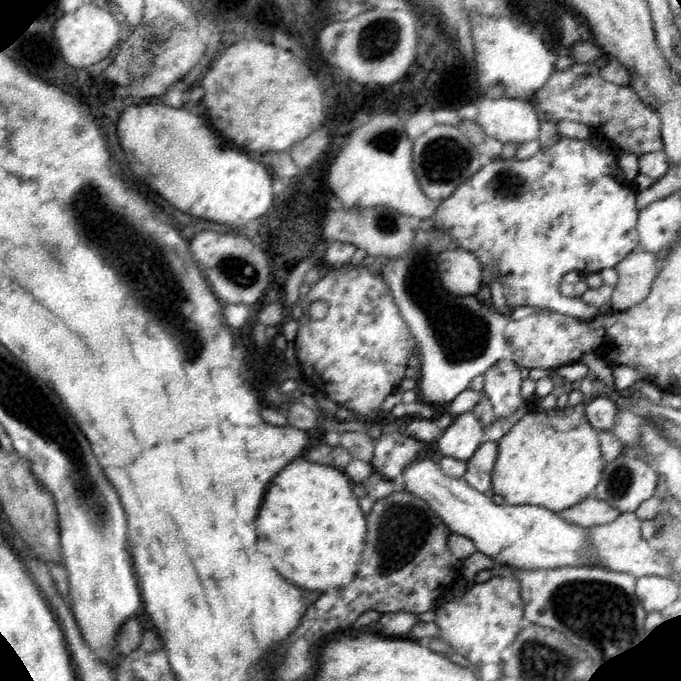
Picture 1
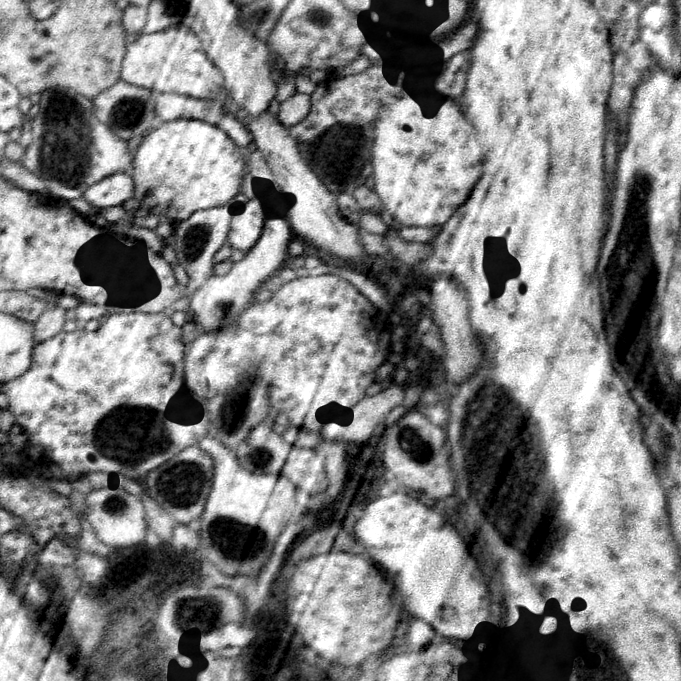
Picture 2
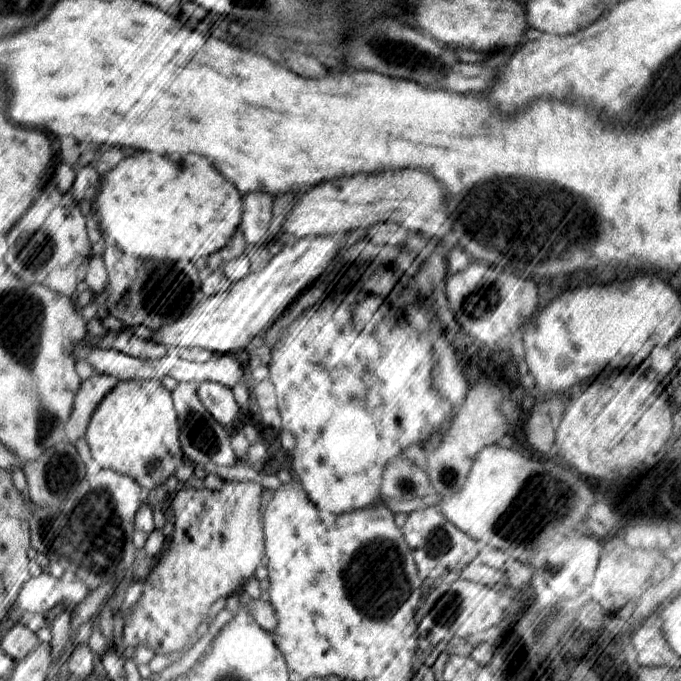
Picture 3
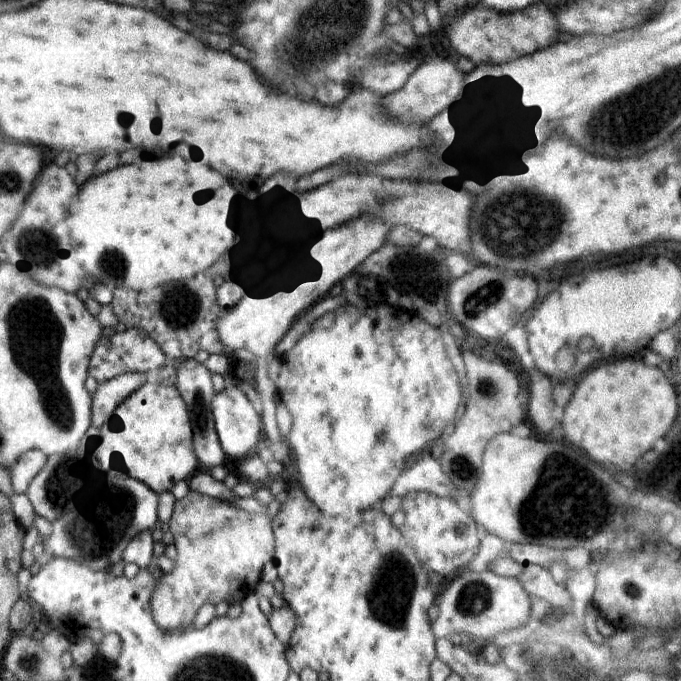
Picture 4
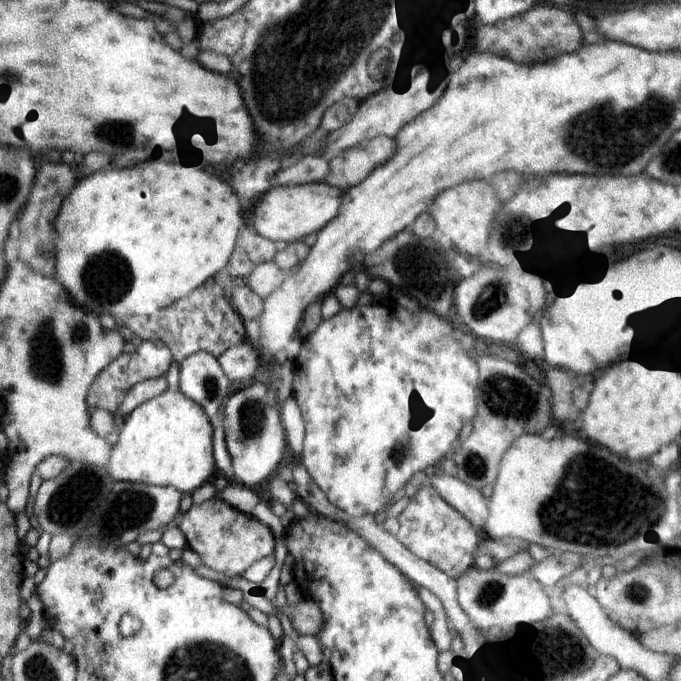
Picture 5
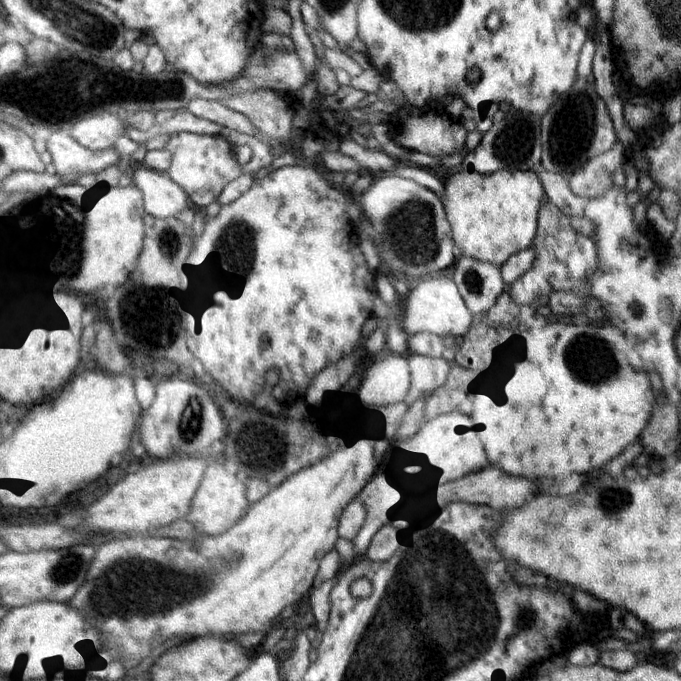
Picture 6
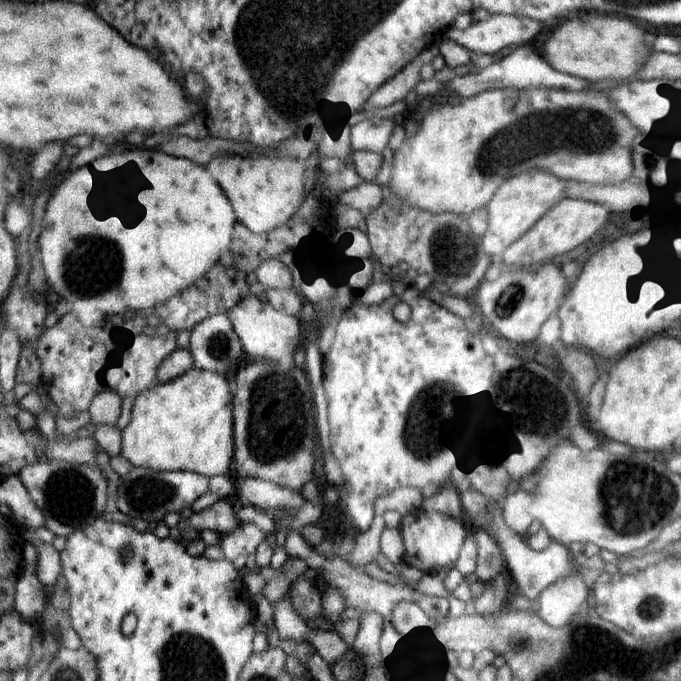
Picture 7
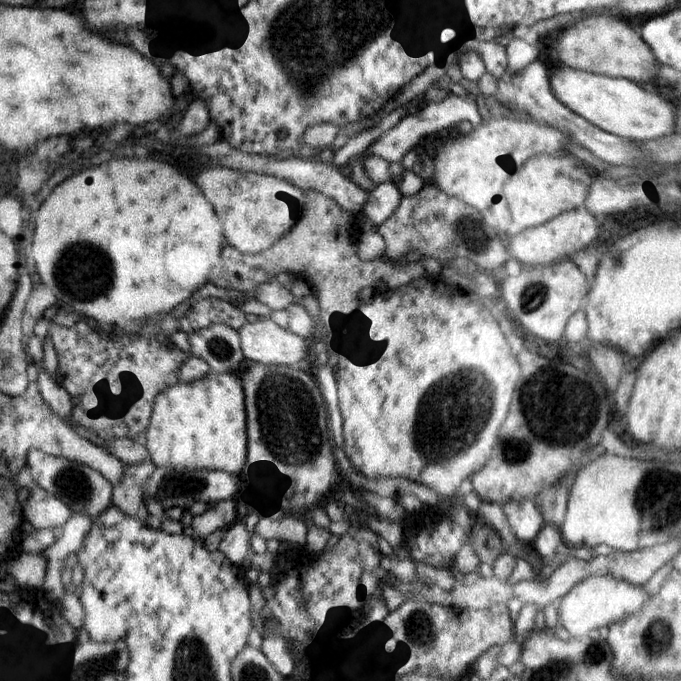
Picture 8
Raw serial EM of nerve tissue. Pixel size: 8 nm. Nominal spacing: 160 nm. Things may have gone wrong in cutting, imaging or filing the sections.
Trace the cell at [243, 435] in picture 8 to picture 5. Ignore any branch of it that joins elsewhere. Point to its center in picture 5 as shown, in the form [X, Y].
[166, 442]

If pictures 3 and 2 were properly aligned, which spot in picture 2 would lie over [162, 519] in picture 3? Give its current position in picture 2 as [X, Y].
[113, 220]

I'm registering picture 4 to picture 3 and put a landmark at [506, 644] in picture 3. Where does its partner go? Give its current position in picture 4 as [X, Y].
[512, 642]

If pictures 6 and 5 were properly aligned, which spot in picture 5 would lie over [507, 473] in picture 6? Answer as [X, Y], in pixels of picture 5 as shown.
[212, 177]

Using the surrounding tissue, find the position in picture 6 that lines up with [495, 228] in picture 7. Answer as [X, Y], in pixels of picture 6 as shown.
[219, 489]

